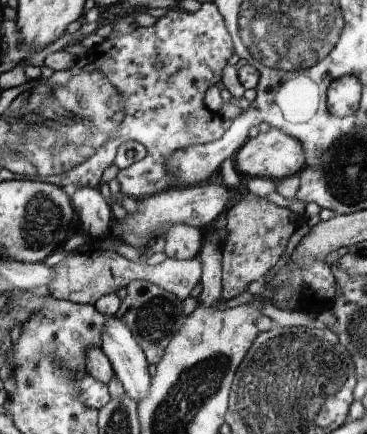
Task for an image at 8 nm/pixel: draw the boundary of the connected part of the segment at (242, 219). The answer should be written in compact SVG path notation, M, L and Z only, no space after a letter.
M250 191L227 212L226 239L221 259L222 298L225 302L242 295L250 283L262 281L262 277L276 265L276 261L284 253L284 247L296 229L289 207L278 207L266 197Z

